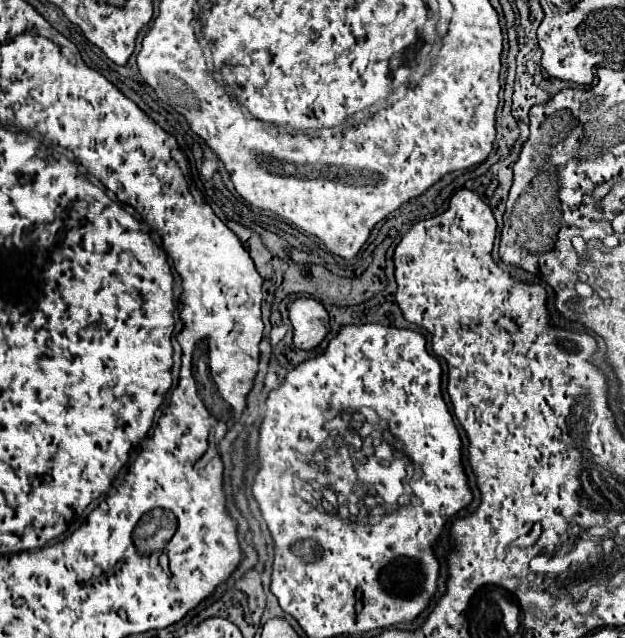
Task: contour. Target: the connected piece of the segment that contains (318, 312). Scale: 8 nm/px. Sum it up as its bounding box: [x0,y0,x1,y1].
[289,298,329,350]

